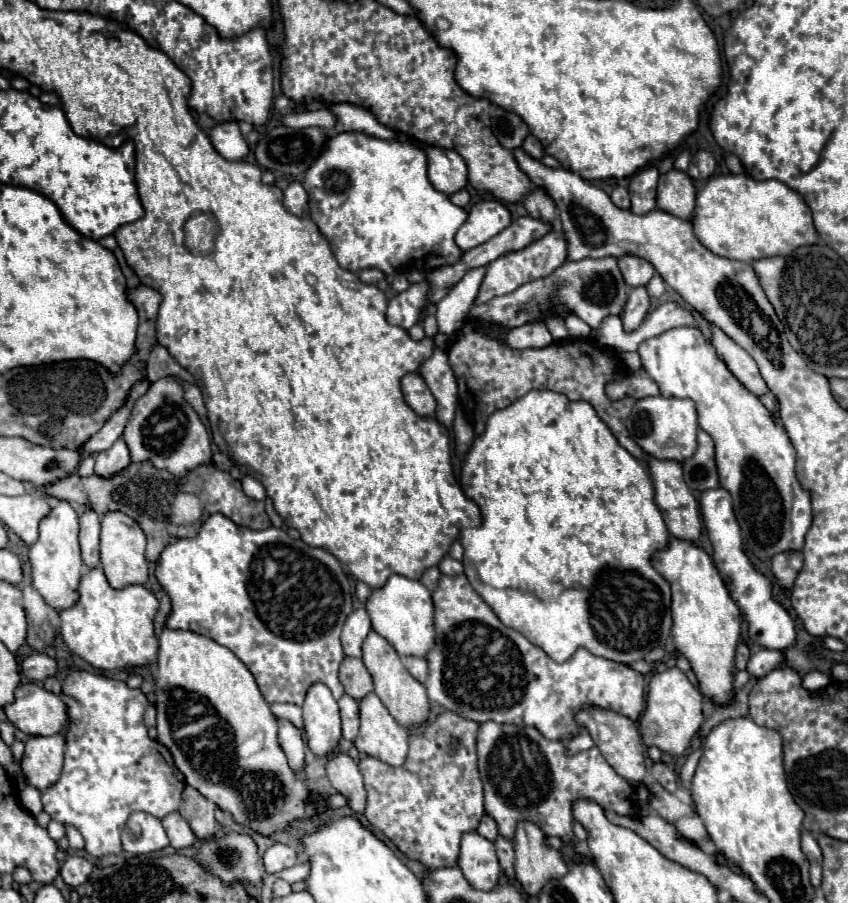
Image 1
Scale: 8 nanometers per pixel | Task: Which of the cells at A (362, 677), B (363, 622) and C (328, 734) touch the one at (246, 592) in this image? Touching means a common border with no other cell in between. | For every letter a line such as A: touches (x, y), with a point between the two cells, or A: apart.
A: touches (339, 677)
B: touches (341, 633)
C: touches (325, 686)

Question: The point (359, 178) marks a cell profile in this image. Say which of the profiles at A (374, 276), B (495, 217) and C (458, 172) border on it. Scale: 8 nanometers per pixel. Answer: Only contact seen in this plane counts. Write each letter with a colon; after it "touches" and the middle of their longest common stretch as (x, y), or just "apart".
A: touches (373, 267)
B: touches (457, 231)
C: touches (428, 176)

